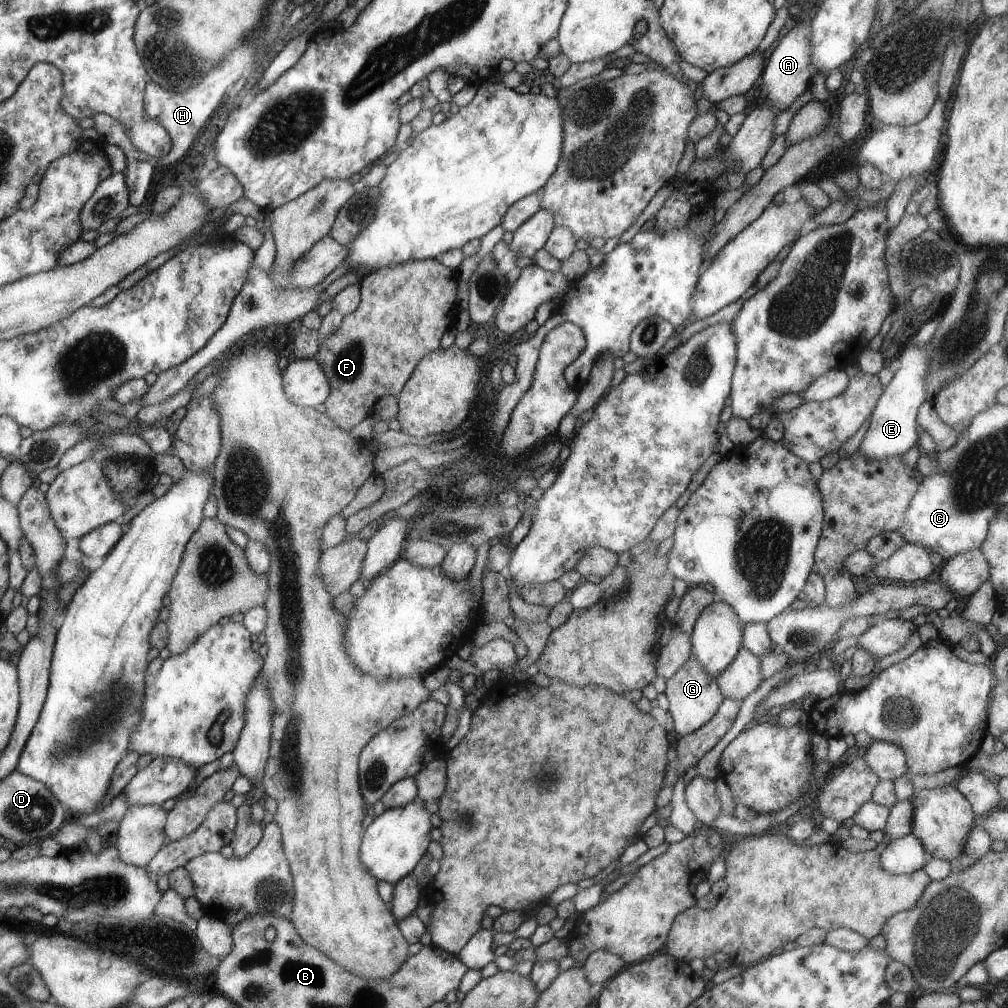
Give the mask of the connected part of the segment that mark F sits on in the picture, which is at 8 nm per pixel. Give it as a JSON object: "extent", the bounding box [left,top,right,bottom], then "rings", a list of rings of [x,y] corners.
{"extent":[314,258,458,432],"rings":[[[438,258],[424,260],[418,259],[380,270],[370,271],[361,281],[359,281],[359,287],[361,288],[361,301],[358,308],[343,318],[336,333],[331,334],[321,344],[320,350],[315,354],[314,358],[314,360],[323,367],[324,374],[326,374],[328,384],[331,387],[330,393],[327,394],[326,400],[323,402],[326,407],[324,413],[328,415],[328,418],[332,419],[332,422],[335,423],[337,427],[348,432],[350,432],[357,424],[360,424],[360,422],[362,422],[362,420],[374,410],[376,404],[383,396],[398,396],[402,392],[404,385],[407,384],[412,377],[412,374],[414,374],[416,368],[418,368],[419,362],[422,361],[424,357],[428,356],[432,350],[440,348],[440,338],[442,338],[442,334],[446,332],[446,328],[450,326],[450,322],[452,322],[450,310],[452,310],[452,306],[454,306],[454,302],[456,302],[458,274],[454,272],[454,269],[450,270],[450,268],[446,268],[445,265],[442,265]]]}

